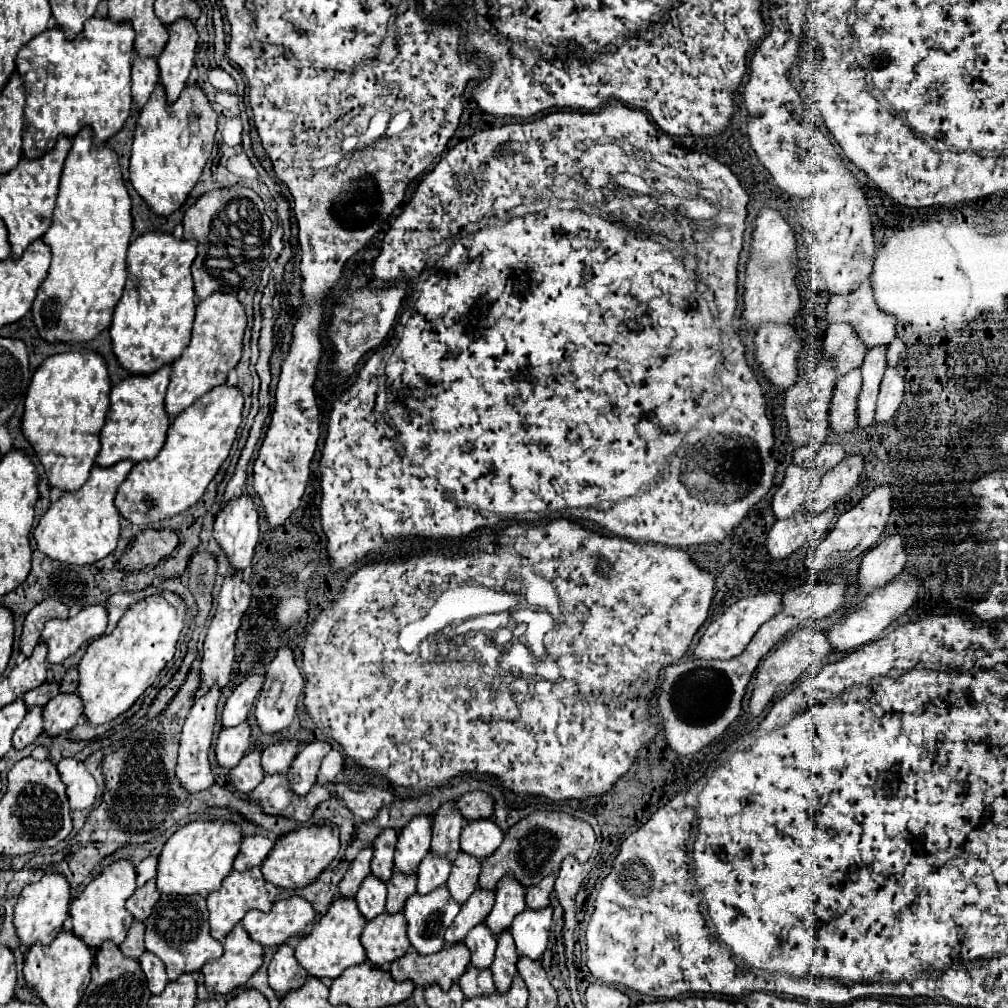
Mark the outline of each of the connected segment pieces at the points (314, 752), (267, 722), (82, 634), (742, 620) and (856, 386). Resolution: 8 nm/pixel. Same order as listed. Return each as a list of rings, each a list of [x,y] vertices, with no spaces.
[[[312,740],[298,752],[298,756],[286,772],[290,778],[290,788],[298,796],[304,796],[312,788],[312,784],[316,782],[316,774],[320,770],[320,762],[330,750],[332,746],[328,742]]]
[[[288,640],[284,646],[278,648],[278,654],[276,658],[272,660],[270,664],[270,670],[266,674],[266,682],[262,686],[262,692],[258,696],[258,704],[256,704],[256,718],[258,718],[258,724],[264,732],[268,734],[274,734],[274,732],[280,732],[282,728],[288,728],[294,720],[294,714],[296,714],[296,704],[298,704],[298,698],[304,690],[304,676],[300,672],[300,668],[296,666],[296,660],[294,660],[294,650],[292,650],[292,640]]]
[[[104,606],[82,608],[74,618],[48,620],[42,632],[42,640],[48,644],[48,660],[64,662],[84,642],[102,636],[108,626],[108,612]]]
[[[766,592],[766,594],[746,596],[746,598],[738,600],[706,628],[706,632],[702,634],[702,638],[694,650],[694,656],[696,658],[732,658],[732,656],[740,654],[748,646],[748,642],[752,640],[756,630],[764,622],[768,622],[774,614],[778,614],[780,610],[782,610],[782,594],[778,594],[778,592]]]
[[[860,368],[850,370],[836,382],[834,396],[830,402],[830,428],[834,432],[848,432],[858,422],[858,392],[862,388]]]

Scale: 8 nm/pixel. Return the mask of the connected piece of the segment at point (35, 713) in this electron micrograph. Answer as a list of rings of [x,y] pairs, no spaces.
[[[30,708],[22,724],[16,728],[12,744],[14,748],[22,750],[28,744],[32,744],[42,734],[42,708]]]

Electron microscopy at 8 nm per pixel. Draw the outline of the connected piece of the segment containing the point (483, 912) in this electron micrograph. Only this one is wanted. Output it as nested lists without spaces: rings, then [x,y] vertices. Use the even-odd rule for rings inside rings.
[[[478,886],[474,890],[474,894],[470,896],[470,900],[466,900],[466,904],[462,904],[452,926],[446,930],[446,942],[448,944],[462,942],[466,938],[466,932],[472,926],[486,920],[492,906],[494,906],[494,890],[486,890],[486,888]]]

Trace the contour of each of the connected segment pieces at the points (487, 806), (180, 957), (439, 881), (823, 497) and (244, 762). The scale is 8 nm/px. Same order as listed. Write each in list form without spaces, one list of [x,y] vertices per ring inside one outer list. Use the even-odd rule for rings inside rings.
[[[474,790],[474,792],[466,792],[460,798],[458,810],[464,814],[466,820],[490,818],[490,816],[494,816],[494,804],[496,804],[496,800],[488,792]]]
[[[162,896],[144,924],[146,950],[156,954],[164,962],[170,982],[184,972],[198,972],[208,960],[222,956],[222,944],[214,940],[214,936],[210,936],[204,896]]]
[[[428,856],[418,866],[418,894],[428,894],[446,884],[450,874],[450,860],[446,856]]]
[[[858,454],[846,456],[826,476],[822,476],[820,486],[814,492],[814,500],[806,504],[806,510],[818,514],[830,506],[838,506],[846,498],[846,494],[858,484],[862,468],[864,468],[862,456]]]
[[[250,750],[240,762],[236,768],[230,770],[228,778],[230,778],[230,784],[234,786],[234,790],[242,792],[242,794],[250,794],[264,778],[264,772],[262,772],[262,764],[260,764],[260,756],[262,756],[262,750]]]

